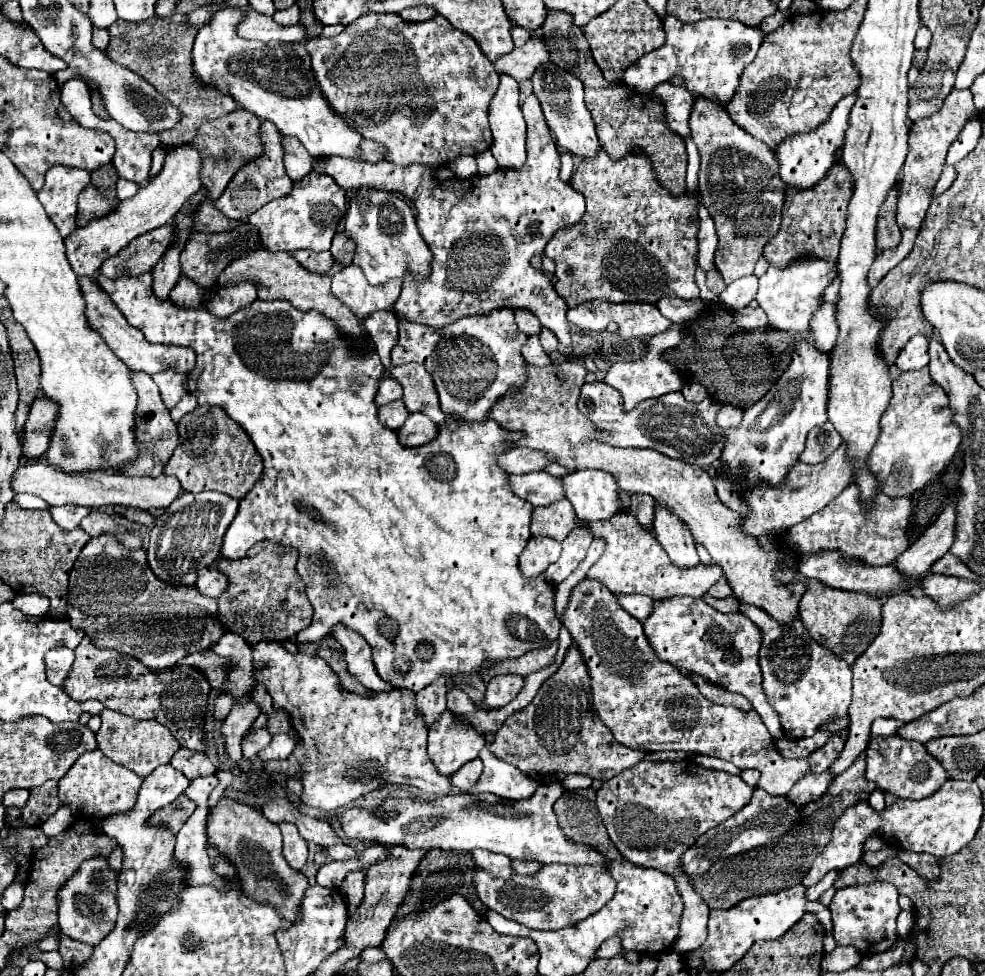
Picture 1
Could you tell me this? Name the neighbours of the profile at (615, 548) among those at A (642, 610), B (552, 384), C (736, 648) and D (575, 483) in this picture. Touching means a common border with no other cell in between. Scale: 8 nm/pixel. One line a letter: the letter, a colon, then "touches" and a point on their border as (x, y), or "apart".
A: touches (635, 593)
B: touches (721, 567)
C: touches (676, 596)
D: touches (604, 520)

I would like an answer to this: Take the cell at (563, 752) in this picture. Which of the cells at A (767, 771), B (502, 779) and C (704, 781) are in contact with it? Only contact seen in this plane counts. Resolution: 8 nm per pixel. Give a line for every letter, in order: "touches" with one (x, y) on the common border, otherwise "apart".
A: touches (595, 710)
B: touches (508, 762)
C: touches (623, 770)

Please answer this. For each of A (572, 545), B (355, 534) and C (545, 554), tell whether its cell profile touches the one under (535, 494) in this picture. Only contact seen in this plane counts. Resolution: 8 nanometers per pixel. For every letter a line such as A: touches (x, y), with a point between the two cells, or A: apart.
A: apart
B: touches (518, 494)
C: apart

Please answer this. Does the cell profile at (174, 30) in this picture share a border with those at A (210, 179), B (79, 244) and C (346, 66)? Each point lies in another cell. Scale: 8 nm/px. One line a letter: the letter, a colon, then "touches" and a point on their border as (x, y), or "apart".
A: touches (212, 120)
B: touches (181, 143)
C: apart

